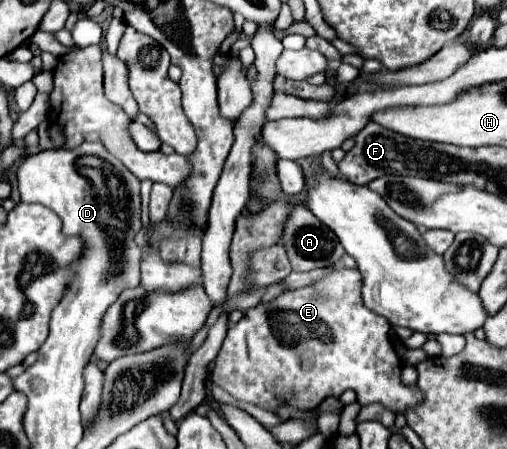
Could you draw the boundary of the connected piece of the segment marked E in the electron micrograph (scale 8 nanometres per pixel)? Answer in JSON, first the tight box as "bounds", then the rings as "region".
{"bounds":[211,267,421,413],"region":[[[339,267],[315,285],[285,291],[269,303],[259,303],[247,309],[241,321],[227,331],[211,379],[237,401],[251,403],[273,413],[279,409],[279,405],[283,405],[283,401],[295,409],[311,411],[327,395],[337,397],[347,389],[357,391],[361,405],[381,403],[393,413],[403,413],[407,407],[421,401],[421,391],[415,385],[405,387],[401,383],[401,361],[387,337],[389,329],[391,325],[385,317],[379,317],[365,307],[361,297],[361,273],[357,273],[357,269]]]}

